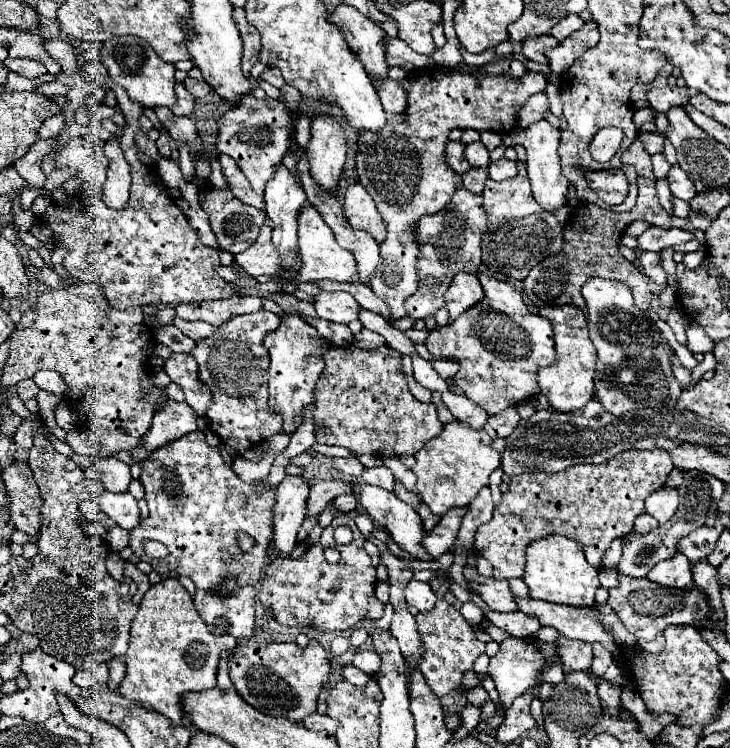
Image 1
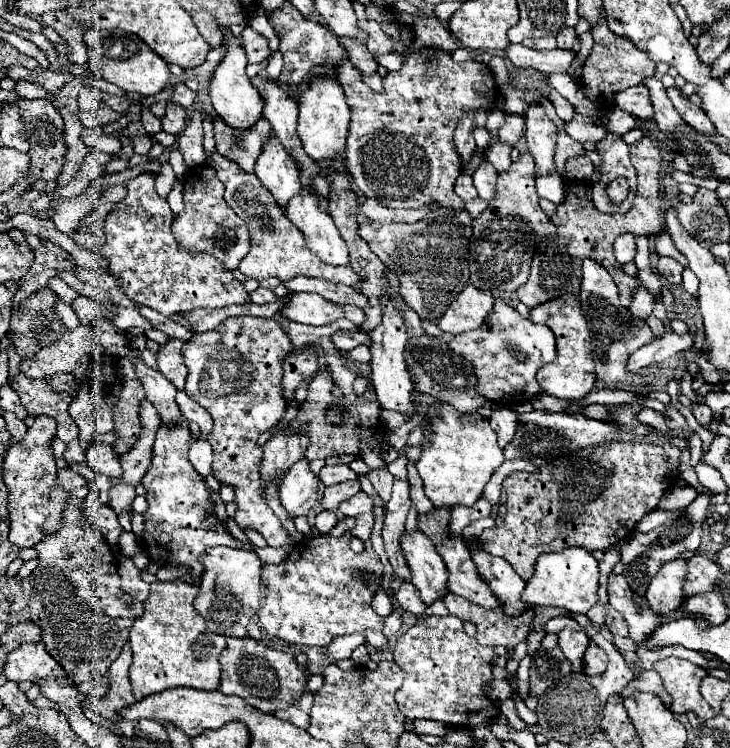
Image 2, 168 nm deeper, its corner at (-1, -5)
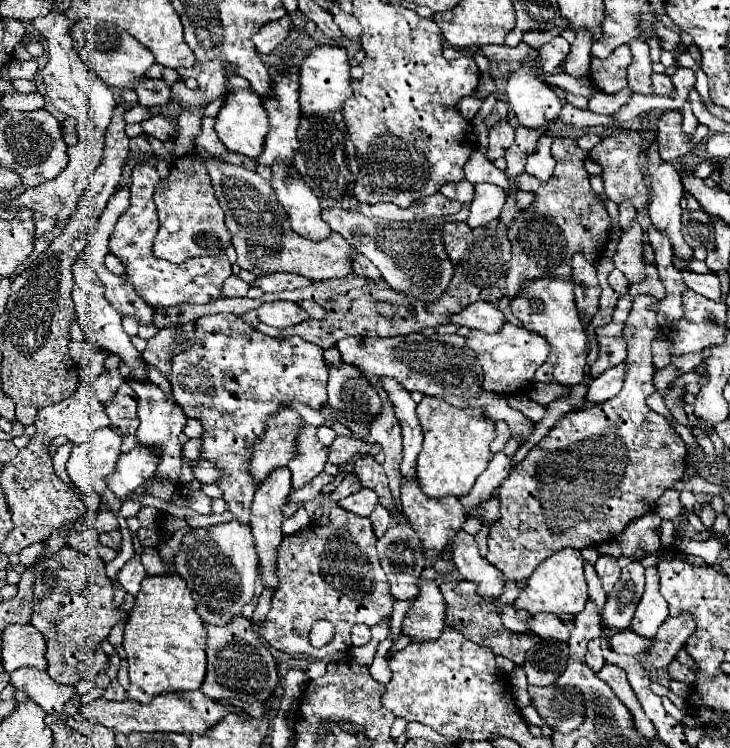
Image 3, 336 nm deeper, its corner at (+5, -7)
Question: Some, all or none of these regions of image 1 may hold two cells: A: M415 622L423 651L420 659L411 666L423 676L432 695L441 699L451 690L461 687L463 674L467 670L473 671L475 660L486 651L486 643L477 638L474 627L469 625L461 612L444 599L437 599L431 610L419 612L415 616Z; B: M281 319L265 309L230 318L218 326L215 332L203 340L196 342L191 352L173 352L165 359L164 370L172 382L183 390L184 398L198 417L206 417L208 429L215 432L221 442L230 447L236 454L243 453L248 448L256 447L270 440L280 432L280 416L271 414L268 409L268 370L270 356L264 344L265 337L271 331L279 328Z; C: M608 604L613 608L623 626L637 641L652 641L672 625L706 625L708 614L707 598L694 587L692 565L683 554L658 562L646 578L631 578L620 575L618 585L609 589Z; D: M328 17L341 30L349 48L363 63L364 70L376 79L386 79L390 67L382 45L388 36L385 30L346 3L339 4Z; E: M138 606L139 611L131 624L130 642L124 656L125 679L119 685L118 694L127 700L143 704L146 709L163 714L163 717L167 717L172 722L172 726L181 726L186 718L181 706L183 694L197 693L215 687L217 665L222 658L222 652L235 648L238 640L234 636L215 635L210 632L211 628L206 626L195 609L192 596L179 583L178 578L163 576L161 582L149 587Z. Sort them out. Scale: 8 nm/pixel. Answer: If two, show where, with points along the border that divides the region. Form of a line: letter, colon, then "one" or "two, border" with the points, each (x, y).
A: one
B: two, border (187, 353), (196, 361), (197, 377), (211, 394), (205, 416)
C: two, border (646, 578), (660, 585), (681, 590), (693, 587)
D: one
E: one

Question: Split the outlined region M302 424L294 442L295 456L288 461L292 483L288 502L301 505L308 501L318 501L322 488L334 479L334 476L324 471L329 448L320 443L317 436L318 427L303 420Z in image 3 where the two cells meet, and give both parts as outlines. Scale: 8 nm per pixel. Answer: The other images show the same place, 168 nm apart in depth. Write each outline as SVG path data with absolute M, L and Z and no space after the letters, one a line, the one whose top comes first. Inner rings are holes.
M303 420L302 424L294 442L295 456L288 461L292 489L300 489L312 478L322 473L329 454L329 448L320 443L318 439L318 427L309 425Z
M322 471L300 489L292 489L288 495L288 502L301 503L302 505L308 501L318 501L321 497L322 488L333 479L334 476Z

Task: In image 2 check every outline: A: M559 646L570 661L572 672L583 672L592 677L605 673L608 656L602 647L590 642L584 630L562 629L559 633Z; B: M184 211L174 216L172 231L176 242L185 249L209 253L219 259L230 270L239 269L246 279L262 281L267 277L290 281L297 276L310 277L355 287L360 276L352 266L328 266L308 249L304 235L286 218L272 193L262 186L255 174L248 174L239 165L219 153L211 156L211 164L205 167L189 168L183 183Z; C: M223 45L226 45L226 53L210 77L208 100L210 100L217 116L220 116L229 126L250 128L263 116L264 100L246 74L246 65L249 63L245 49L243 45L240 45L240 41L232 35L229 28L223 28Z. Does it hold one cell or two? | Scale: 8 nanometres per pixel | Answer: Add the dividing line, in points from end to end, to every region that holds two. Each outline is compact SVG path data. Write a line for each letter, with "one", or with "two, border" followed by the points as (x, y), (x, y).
A: two, border (589, 641), (582, 657), (583, 671)
B: two, border (210, 165), (223, 185), (225, 202), (247, 225), (250, 245), (237, 264), (238, 268)
C: one

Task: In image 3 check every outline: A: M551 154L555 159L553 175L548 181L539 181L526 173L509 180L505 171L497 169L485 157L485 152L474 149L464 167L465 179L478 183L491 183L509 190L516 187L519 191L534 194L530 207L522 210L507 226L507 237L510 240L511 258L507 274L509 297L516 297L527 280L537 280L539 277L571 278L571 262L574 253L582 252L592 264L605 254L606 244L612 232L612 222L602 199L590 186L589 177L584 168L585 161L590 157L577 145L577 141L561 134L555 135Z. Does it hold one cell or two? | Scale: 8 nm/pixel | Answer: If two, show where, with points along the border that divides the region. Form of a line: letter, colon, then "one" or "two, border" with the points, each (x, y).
A: one

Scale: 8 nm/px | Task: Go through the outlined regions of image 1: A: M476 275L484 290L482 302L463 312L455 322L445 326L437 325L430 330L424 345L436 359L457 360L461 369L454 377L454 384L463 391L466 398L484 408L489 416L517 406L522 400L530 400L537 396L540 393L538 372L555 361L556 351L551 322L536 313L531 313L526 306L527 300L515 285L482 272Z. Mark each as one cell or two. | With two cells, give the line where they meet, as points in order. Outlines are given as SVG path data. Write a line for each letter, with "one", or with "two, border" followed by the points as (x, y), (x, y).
A: one

